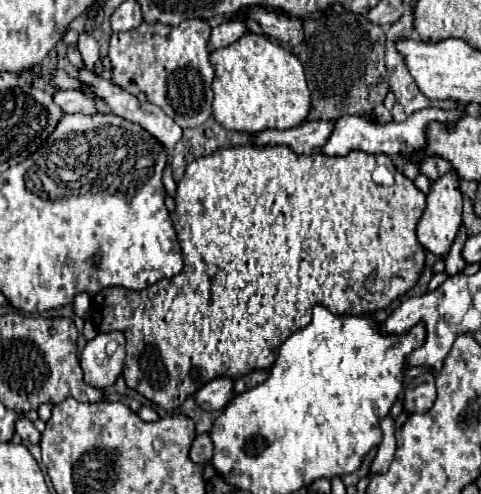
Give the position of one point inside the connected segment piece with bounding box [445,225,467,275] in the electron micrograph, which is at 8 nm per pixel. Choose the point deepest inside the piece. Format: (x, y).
(454, 262)

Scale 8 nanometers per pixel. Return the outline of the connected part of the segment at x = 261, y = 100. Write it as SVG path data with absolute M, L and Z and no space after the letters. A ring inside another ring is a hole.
M245 33L235 43L213 51L209 61L215 69L213 117L225 129L253 135L265 129L291 129L305 121L311 97L301 61L289 49L265 35Z

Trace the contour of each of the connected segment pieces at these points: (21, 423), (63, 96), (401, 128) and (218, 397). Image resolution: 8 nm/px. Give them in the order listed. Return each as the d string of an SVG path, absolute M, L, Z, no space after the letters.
M19 417L15 423L15 433L25 441L25 443L39 443L41 433L33 427L33 423L27 417Z
M67 89L67 91L57 91L53 95L53 101L65 111L65 113L93 113L97 111L93 101L81 93L81 91L75 91L75 89Z
M427 107L421 111L415 111L413 115L409 115L405 121L401 123L387 123L387 125L375 125L371 121L367 121L365 117L355 117L355 115L345 115L341 119L335 121L335 131L329 137L329 141L325 143L325 147L321 149L321 153L325 155L347 155L349 151L365 151L365 153L383 153L383 155L415 155L415 163L419 165L419 171L423 175L427 175L431 181L439 179L441 175L445 175L445 171L451 171L451 163L445 161L443 157L437 155L427 155L425 153L425 145L427 145L427 125L431 121L437 121L441 125L445 125L449 131L455 127L455 123L465 115L465 111L459 109L439 109L439 107Z
M217 377L213 381L209 381L207 385L203 385L195 395L195 403L197 407L205 409L205 411L215 411L215 409L223 409L233 397L233 379L229 377Z

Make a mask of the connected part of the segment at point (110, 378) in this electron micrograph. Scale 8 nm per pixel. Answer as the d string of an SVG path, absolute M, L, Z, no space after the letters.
M99 333L87 341L81 353L81 369L85 381L97 389L105 389L121 375L126 342L123 333Z

